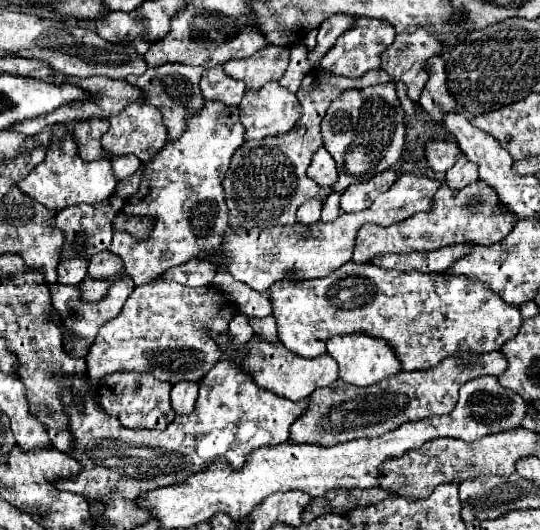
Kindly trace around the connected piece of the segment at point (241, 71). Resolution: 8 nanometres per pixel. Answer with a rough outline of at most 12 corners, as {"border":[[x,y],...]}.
{"border":[[268,44],[224,70],[254,90],[286,72],[290,46]]}

